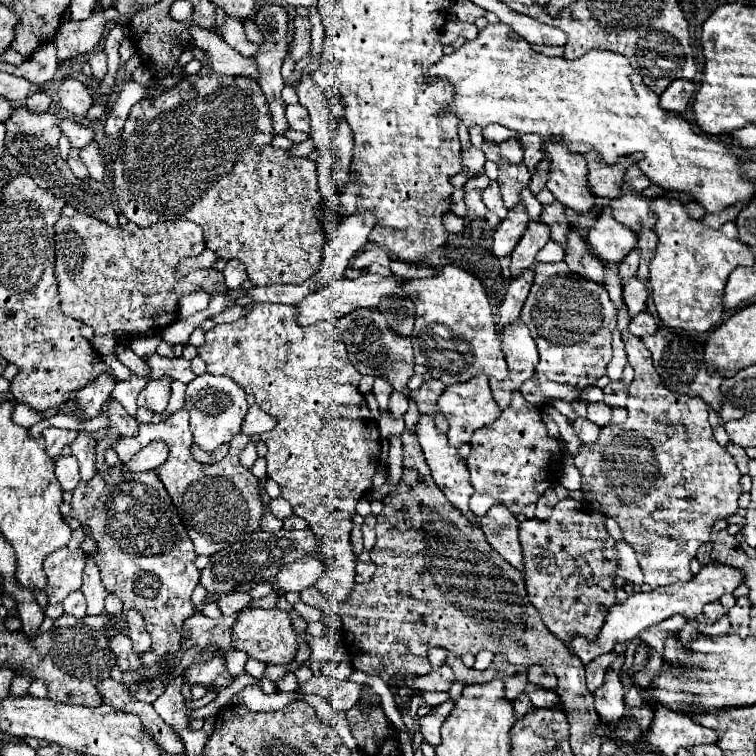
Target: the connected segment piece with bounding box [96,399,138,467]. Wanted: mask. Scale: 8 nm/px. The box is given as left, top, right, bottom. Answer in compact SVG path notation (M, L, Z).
M108 399L102 405L102 413L108 415L108 435L104 439L98 439L96 445L96 465L102 467L104 465L104 451L108 447L112 447L118 439L122 437L136 437L138 435L138 423L132 415L126 413L126 409L122 407L122 403L118 403L116 399Z

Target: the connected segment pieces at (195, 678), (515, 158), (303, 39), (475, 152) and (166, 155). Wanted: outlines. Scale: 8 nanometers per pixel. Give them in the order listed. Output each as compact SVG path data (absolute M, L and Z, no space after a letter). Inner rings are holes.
M216 657L208 663L192 665L184 675L184 685L210 685L210 687L228 687L232 675L224 667L224 657Z
M512 137L508 141L502 141L500 143L500 153L502 153L502 159L508 159L510 163L522 163L524 151L522 151L520 137Z
M296 17L294 19L294 25L296 25L296 33L294 33L294 45L292 45L292 59L294 61L300 61L302 57L306 57L310 53L310 21L308 17Z
M470 147L468 151L462 153L462 165L464 165L464 171L470 171L470 173L476 173L484 167L486 163L486 157L482 153L481 149L476 149L476 147Z
M186 75L174 89L164 91L160 95L152 95L136 103L126 119L122 137L120 137L120 149L128 151L130 155L130 171L116 175L114 173L114 193L118 197L120 213L138 227L148 227L158 221L174 221L174 219L188 219L198 223L204 229L204 239L206 247L214 251L220 259L238 259L244 263L248 277L256 285L276 285L276 283L288 283L288 285L300 285L306 279L310 279L312 271L316 271L316 265L320 263L320 249L326 243L326 233L324 227L316 215L316 211L322 205L320 189L318 189L318 179L316 179L316 163L310 159L294 159L290 157L284 149L274 149L270 145L274 137L272 129L272 115L268 109L268 103L264 99L264 93L260 91L260 85L252 77L222 77L222 75ZM270 217L280 217L280 225L268 225Z

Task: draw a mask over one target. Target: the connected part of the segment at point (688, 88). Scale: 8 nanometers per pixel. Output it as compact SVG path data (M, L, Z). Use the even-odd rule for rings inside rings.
M682 79L672 81L670 87L660 97L660 107L668 113L682 115L688 109L694 91L696 91L696 85L692 81L682 81Z

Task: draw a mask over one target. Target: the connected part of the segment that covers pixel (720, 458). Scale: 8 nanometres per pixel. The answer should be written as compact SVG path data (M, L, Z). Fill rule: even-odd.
M626 329L622 331L622 341L626 345L628 363L636 371L636 377L628 387L630 395L626 409L630 415L626 423L602 427L600 437L594 443L580 447L574 457L574 465L582 473L580 491L586 495L586 501L596 505L594 511L616 519L626 543L630 543L636 551L636 559L644 573L644 583L652 589L658 589L670 583L684 583L692 579L690 561L696 557L698 547L710 541L712 523L716 519L734 515L738 509L742 473L738 471L734 457L714 441L712 427L708 423L708 407L704 407L700 399L676 395L664 389L640 337Z

